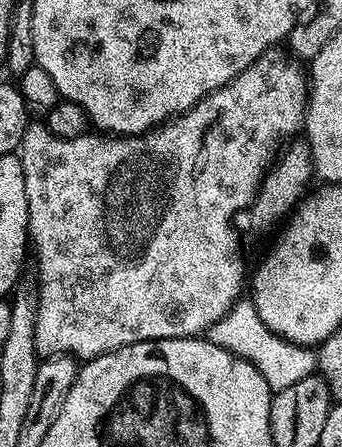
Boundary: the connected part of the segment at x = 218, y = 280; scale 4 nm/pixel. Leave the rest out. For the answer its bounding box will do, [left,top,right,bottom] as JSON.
[19,50,309,362]

